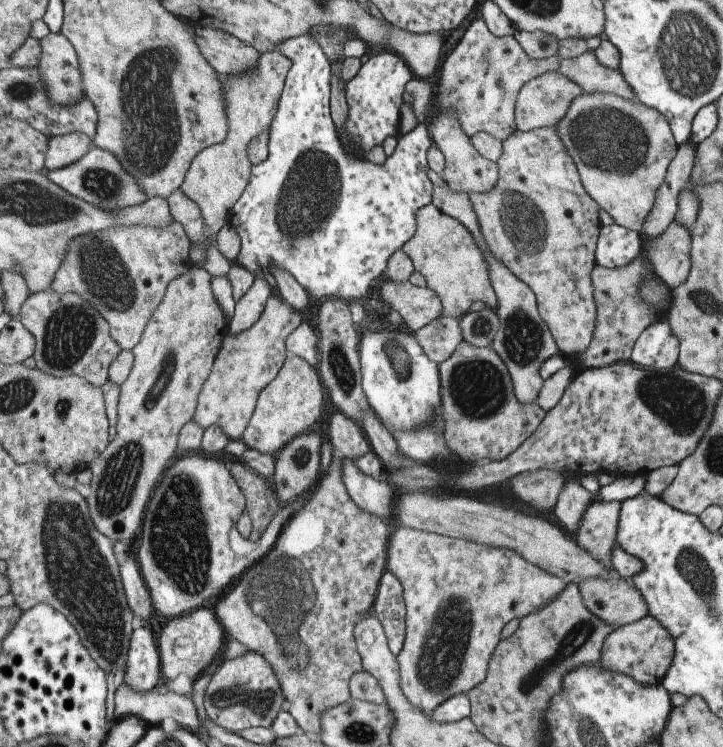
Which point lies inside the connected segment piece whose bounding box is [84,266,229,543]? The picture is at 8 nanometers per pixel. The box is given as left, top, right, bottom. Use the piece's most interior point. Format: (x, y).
(178, 347)

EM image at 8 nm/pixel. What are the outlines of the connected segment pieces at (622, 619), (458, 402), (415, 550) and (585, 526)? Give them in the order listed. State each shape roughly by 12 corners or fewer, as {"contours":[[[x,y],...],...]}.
{"contours":[[[620,576],[584,579],[586,608],[614,628],[648,615]],[[491,346],[439,364],[443,440],[503,461],[547,413],[516,398]],[[392,527],[399,685],[422,712],[486,678],[566,588],[513,550]],[[621,502],[590,503],[575,540],[611,568]]]}

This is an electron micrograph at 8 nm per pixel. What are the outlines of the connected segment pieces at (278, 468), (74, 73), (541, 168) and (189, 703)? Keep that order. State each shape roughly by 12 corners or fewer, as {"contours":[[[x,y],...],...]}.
{"contours":[[[326,433],[291,438],[276,454],[278,500],[308,492]],[[62,33],[39,39],[37,68],[52,103],[85,94],[77,52]],[[555,127],[468,194],[568,366],[592,342],[600,205]],[[117,682],[116,718],[134,715],[148,726],[172,718],[200,728],[192,698],[173,691],[140,693]]]}

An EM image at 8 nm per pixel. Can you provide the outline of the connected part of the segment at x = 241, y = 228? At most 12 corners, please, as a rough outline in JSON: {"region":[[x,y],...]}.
{"region":[[291,60],[235,262],[364,300],[433,202],[429,128],[342,144],[331,62]]}

